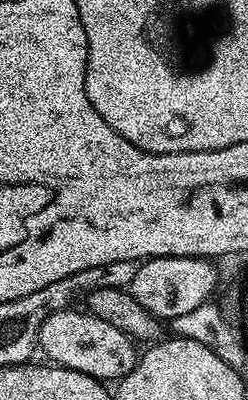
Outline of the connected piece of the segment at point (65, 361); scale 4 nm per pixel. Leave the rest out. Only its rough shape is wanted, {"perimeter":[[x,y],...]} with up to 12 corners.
{"perimeter":[[67,308],[36,327],[49,361],[99,380],[132,372],[130,335]]}

